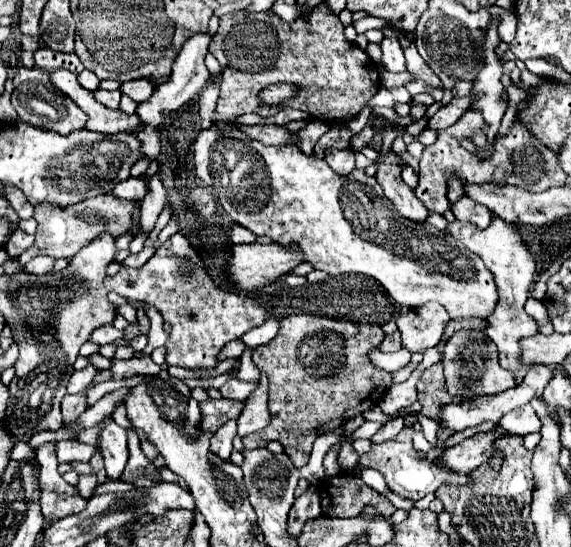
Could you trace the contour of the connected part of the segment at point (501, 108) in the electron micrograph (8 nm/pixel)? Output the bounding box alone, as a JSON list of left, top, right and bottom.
[461,18,507,158]

